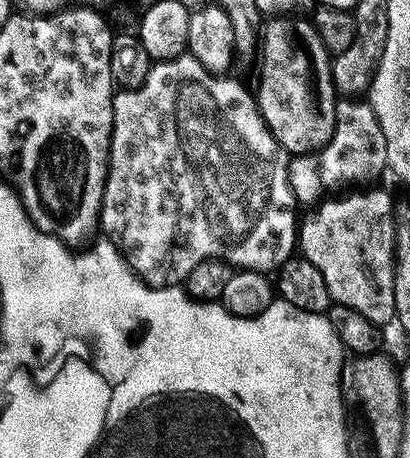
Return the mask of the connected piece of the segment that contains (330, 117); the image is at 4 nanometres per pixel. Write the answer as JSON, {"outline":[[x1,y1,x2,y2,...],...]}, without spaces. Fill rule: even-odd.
{"outline":[[275,18,268,26,266,23,261,30,258,58,257,105,275,141,291,156,322,150,335,134,337,91,331,78,332,59,314,25,303,18]]}

